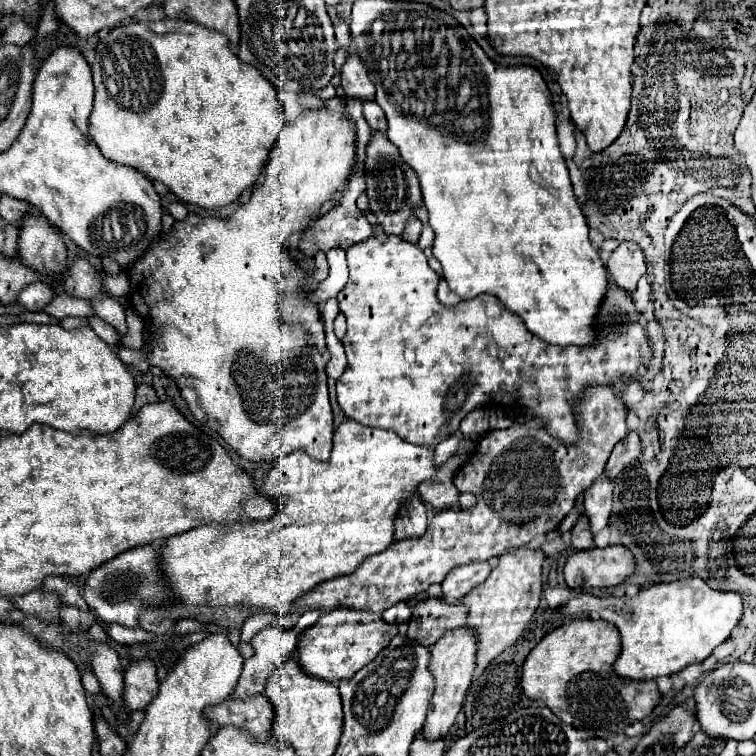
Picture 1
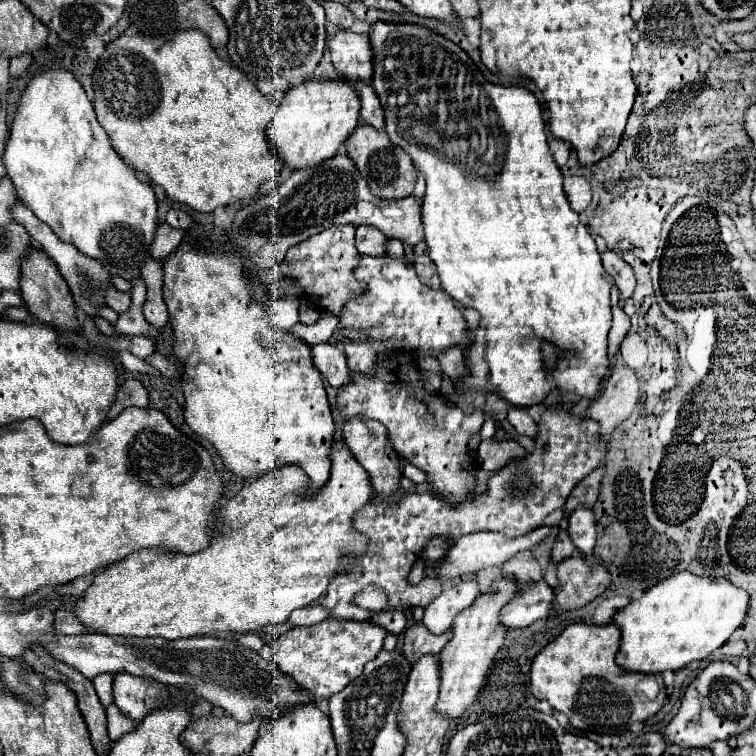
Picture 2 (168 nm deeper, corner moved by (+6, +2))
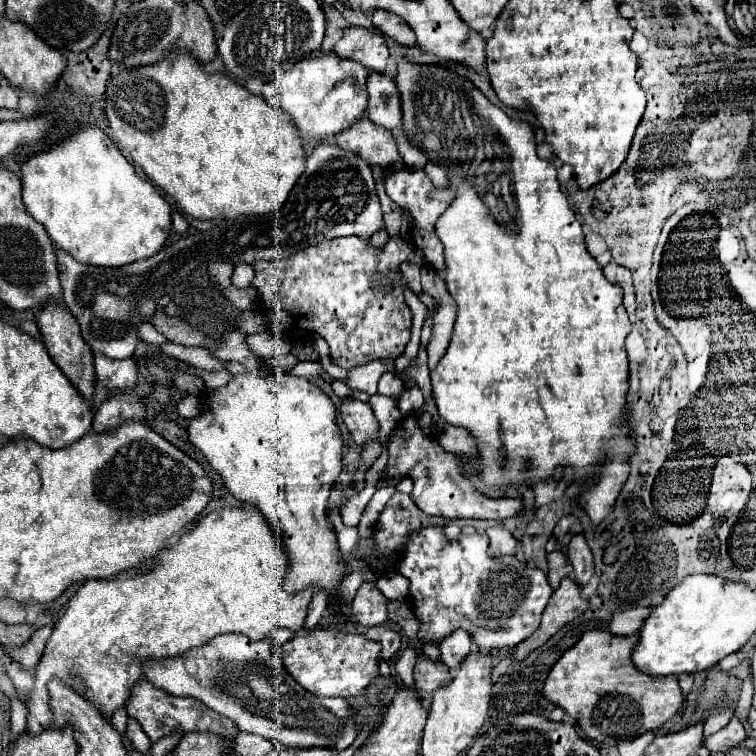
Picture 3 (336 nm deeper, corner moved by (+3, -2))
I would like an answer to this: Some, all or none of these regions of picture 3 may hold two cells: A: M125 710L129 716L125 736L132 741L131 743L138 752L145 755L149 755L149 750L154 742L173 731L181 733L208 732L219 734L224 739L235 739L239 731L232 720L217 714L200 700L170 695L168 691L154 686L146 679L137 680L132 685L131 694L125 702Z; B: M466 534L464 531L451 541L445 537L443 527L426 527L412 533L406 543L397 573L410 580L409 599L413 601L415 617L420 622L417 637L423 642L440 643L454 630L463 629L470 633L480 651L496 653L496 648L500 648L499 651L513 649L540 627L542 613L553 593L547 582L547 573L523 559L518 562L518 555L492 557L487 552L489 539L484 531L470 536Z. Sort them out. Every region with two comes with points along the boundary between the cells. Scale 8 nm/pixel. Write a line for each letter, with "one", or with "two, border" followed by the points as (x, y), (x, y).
A: two, border (129, 718), (131, 717), (139, 725), (152, 743)
B: one

